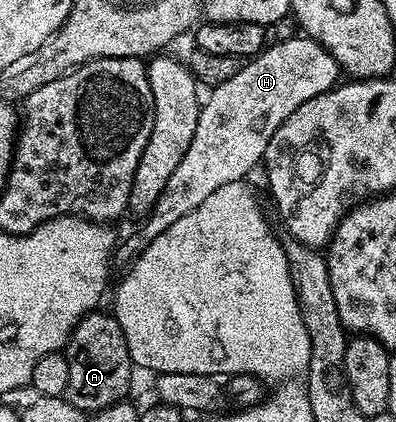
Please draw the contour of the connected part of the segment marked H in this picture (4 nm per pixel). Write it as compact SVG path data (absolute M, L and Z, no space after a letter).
M297 36L297 38L289 38L273 44L268 45L258 56L246 61L243 68L228 81L219 83L208 91L200 107L193 141L190 142L180 165L173 170L173 175L169 178L168 185L165 186L160 197L157 198L153 210L138 225L140 227L135 232L124 239L122 237L112 249L109 262L112 269L117 270L116 273L121 274L127 271L149 245L155 244L156 239L163 236L165 230L171 229L178 219L195 212L197 206L203 204L204 200L213 194L213 191L219 190L221 186L229 182L246 179L246 175L255 166L257 168L262 161L269 139L276 133L277 127L281 126L281 122L297 106L301 106L302 102L307 102L309 98L325 93L336 85L337 76L341 74L339 64L316 40L311 37Z

